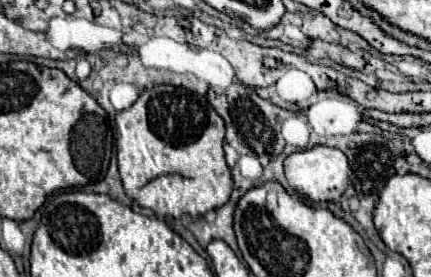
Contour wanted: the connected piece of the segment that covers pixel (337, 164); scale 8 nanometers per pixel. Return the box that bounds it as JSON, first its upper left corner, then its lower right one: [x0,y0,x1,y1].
[285,146,350,202]

